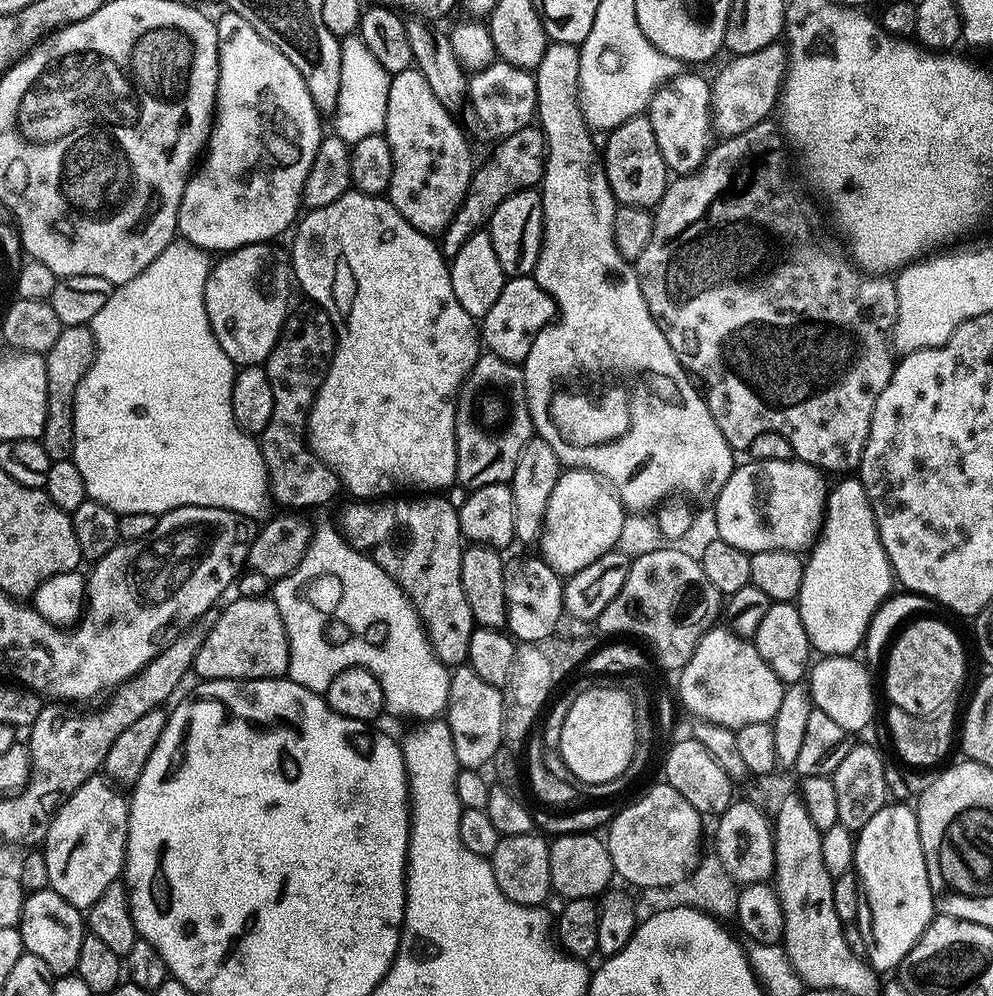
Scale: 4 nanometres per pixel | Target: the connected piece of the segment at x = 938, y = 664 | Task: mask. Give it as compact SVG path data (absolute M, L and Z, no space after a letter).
M924 618L913 619L907 625L909 628L891 641L883 665L884 688L891 703L906 710L906 714L930 716L949 703L948 699L964 680L964 644L950 625L940 620L920 619Z

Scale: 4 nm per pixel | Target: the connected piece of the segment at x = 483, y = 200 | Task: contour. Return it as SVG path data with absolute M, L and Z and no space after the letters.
M539 127L520 128L514 134L503 137L500 153L496 160L475 169L468 193L460 205L450 228L442 234L442 248L449 257L458 254L458 250L491 217L492 211L502 203L506 196L513 196L522 188L536 188L543 181L546 161L546 139Z

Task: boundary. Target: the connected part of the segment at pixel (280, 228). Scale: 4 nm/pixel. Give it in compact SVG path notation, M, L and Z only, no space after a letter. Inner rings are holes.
M224 10L224 13L216 20L216 33L218 34L218 54L220 55L220 77L216 87L214 123L210 129L206 155L203 157L204 165L202 165L202 160L199 167L188 177L188 185L184 187L176 226L179 235L185 241L204 249L205 252L212 254L216 251L216 254L227 254L247 244L272 242L275 236L282 235L288 227L289 231L297 223L296 211L301 211L302 208L304 183L310 174L310 166L314 162L322 139L322 131L320 132L322 116L316 111L314 98L310 98L310 90L306 90L306 82L302 78L302 74L298 74L298 70L294 70L294 62L290 62L290 58L286 58L286 54L282 54L282 50L270 46L270 42L266 42L266 38L262 38L262 34L258 34L258 30L254 30L254 26L250 26L250 22L246 22L246 18L242 18L237 12Z

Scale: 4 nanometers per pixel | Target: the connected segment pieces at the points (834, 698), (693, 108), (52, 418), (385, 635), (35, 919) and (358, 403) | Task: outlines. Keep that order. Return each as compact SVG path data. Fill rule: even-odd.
M855 655L824 656L811 665L806 676L808 688L812 691L815 708L822 710L832 721L838 722L842 730L859 734L872 720L876 712L876 696L872 693L872 676L868 664Z
M681 71L665 79L653 93L646 109L654 138L658 138L658 146L662 150L662 158L676 174L696 171L710 151L710 84L707 79L695 76L692 73L695 71L684 71L688 72Z
M79 324L61 327L58 342L44 356L46 362L46 422L42 443L52 460L70 460L74 450L74 406L82 378L96 361L96 339L91 327Z
M335 527L328 528L325 532L313 531L311 533L308 541L308 549L302 558L300 567L293 570L288 576L275 581L270 596L271 599L276 601L278 614L282 618L284 629L288 635L289 658L287 675L294 682L298 682L298 686L306 686L306 690L324 694L327 693L332 679L343 668L365 668L367 672L374 673L378 678L378 682L382 686L384 702L389 713L392 711L396 716L436 716L439 712L441 715L447 709L448 677L450 672L446 665L437 658L436 653L433 652L432 645L428 643L428 635L424 633L424 626L420 623L414 606L406 598L406 594L398 586L398 582L394 582L394 578L390 578L390 574L386 574L386 570L382 570L382 566L375 564L367 554L358 552L355 548L349 546Z
M47 886L41 888L41 892L29 891L24 898L22 918L18 925L24 951L34 954L34 958L42 958L42 962L50 966L53 977L68 978L78 966L78 953L82 951L86 935L86 920L81 909L70 906L66 898Z
M349 190L342 194L342 198L338 198L334 202L330 202L330 206L322 206L321 208L313 208L307 213L308 217L301 219L295 225L294 233L296 232L296 242L292 246L292 260L290 259L290 268L300 279L300 286L305 294L309 296L313 305L325 309L328 317L332 320L332 326L336 329L336 349L331 360L328 361L328 372L324 375L324 381L312 403L312 409L308 415L308 426L306 429L306 439L309 448L316 453L316 457L331 468L340 480L341 485L345 489L349 488L353 492L353 497L356 498L384 498L389 494L400 494L403 488L413 488L413 493L416 494L436 494L441 490L447 490L456 484L456 405L460 389L464 387L464 382L472 372L472 367L476 364L477 358L482 354L482 336L478 331L477 321L470 314L466 314L466 310L462 310L462 302L458 302L458 298L454 298L454 286L450 282L450 267L449 261L446 259L445 253L442 251L441 245L437 243L433 237L428 236L424 232L419 232L414 226L410 226L410 222L406 222L406 218L402 218L402 214L398 214L398 210L393 206L383 195L368 196L364 192Z

